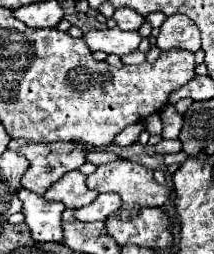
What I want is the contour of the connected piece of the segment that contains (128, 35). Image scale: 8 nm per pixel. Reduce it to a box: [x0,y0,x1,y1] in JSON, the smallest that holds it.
[83,27,141,55]

